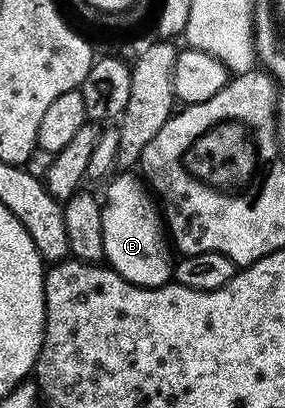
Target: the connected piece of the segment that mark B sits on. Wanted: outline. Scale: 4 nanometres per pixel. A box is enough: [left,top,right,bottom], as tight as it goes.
[102,173,173,286]

